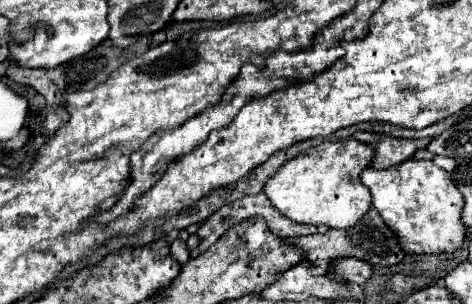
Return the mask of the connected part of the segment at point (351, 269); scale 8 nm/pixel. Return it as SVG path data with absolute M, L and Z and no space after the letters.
M345 258L345 260L335 260L333 268L331 268L337 276L349 280L349 282L357 282L357 284L365 284L365 280L371 276L373 268L371 264L357 260L357 258Z

